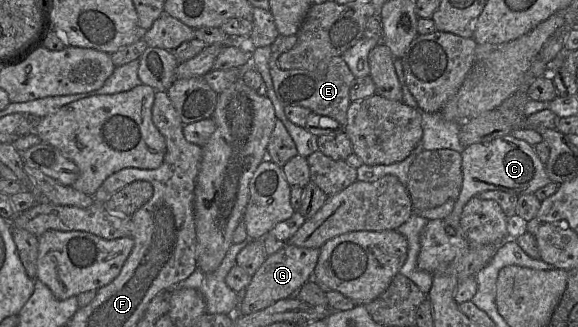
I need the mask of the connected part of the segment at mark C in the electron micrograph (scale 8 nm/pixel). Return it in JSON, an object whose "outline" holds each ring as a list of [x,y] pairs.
{"outline":[[[510,134],[489,142],[474,143],[461,153],[463,181],[460,194],[455,200],[452,212],[444,221],[449,235],[458,234],[460,216],[465,204],[473,197],[487,190],[498,190],[516,195],[534,194],[538,189],[551,182],[545,164],[541,162],[534,148],[524,140]]]}

